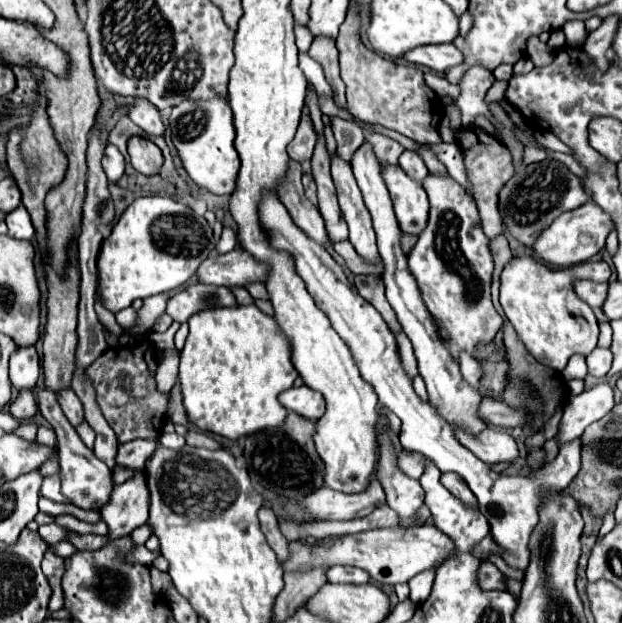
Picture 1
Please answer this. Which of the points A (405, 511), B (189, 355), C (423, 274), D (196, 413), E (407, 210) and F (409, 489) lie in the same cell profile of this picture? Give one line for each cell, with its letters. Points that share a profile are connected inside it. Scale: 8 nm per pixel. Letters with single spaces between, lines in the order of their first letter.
A F
B D
C
E

